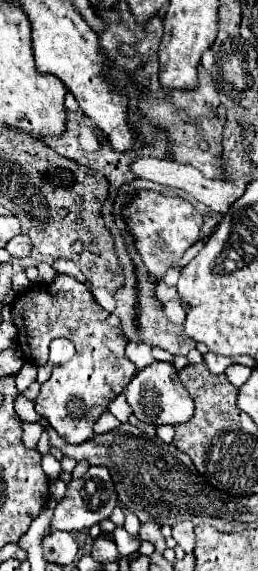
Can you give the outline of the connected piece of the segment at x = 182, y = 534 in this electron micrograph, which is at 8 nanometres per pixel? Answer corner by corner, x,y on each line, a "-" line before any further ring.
182,521
178,525
172,527
172,537
176,539
176,543
186,551
186,553
192,553
194,549
194,525
190,521

